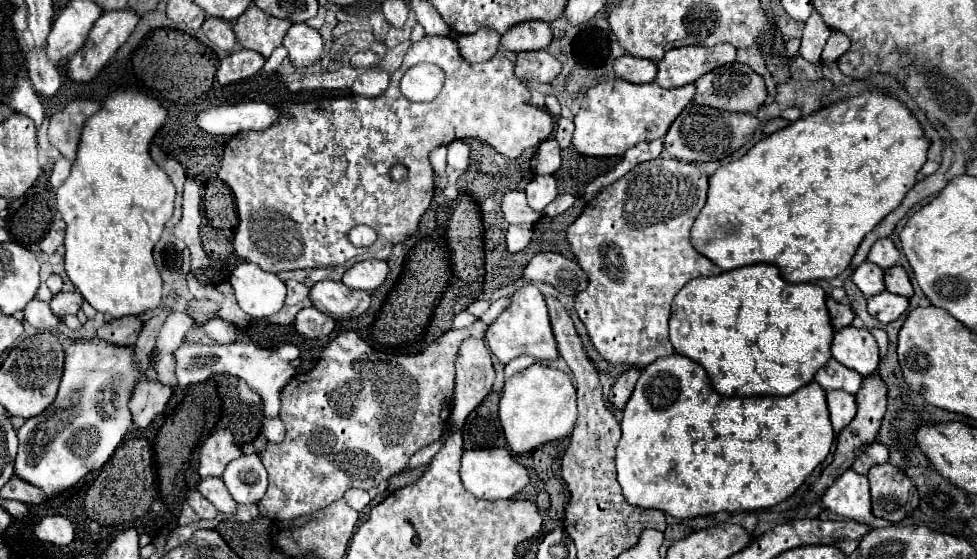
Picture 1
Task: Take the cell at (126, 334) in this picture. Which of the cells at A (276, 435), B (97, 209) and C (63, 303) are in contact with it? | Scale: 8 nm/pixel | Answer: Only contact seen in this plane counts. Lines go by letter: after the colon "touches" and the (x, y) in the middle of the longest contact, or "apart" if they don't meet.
A: apart
B: touches (125, 316)
C: apart

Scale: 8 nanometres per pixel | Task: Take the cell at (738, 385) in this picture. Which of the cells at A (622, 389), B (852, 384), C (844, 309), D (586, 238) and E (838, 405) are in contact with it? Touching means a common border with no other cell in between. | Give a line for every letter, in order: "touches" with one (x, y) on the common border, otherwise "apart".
A: apart
B: touches (820, 368)
C: touches (829, 314)
D: touches (672, 304)
E: apart

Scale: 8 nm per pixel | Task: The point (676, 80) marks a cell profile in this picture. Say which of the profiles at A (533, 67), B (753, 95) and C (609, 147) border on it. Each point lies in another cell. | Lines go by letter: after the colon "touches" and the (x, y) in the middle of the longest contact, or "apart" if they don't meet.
A: apart
B: touches (713, 69)
C: touches (672, 86)

